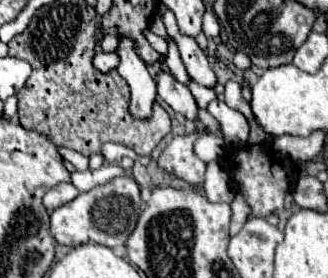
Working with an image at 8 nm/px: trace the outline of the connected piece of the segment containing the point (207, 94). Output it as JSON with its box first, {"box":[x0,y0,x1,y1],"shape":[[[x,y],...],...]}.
{"box":[190,82,216,110],"shape":[[[190,82],[190,92],[192,92],[192,96],[196,98],[196,102],[198,102],[198,106],[200,106],[202,110],[206,110],[208,104],[216,98],[216,92],[214,92],[212,88],[196,86],[196,82]]]}

